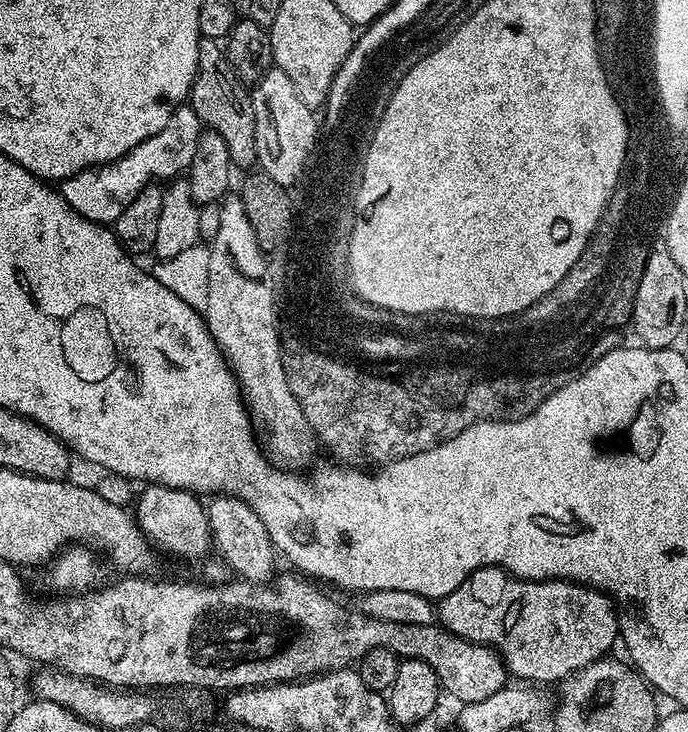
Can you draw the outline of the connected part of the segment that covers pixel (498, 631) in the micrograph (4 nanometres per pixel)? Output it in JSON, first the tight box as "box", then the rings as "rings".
{"box":[438,566,620,685],"rings":[[[495,566],[474,570],[464,583],[450,590],[450,594],[438,602],[438,620],[455,636],[495,648],[511,675],[513,672],[524,679],[521,681],[537,685],[560,680],[566,675],[569,677],[590,662],[607,657],[612,643],[617,643],[620,634],[615,603],[608,593],[599,588],[570,580],[520,580]]]}

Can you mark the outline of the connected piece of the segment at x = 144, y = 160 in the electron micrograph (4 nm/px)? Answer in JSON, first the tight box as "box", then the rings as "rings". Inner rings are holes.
{"box":[58,106,201,225],"rings":[[[191,106],[173,107],[172,117],[166,126],[162,126],[162,130],[158,130],[158,134],[146,138],[108,164],[97,164],[66,178],[59,185],[58,191],[78,215],[85,216],[95,224],[115,225],[122,210],[134,202],[134,198],[145,186],[153,182],[168,182],[187,173],[200,145],[201,131],[200,119]]]}

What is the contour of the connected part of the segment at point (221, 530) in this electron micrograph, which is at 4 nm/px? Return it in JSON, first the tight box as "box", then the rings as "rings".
{"box":[206,494,278,582],"rings":[[[220,494],[209,499],[206,507],[208,525],[212,531],[212,543],[217,549],[220,547],[225,560],[223,563],[229,569],[232,567],[236,571],[233,573],[239,579],[257,582],[271,581],[277,571],[275,568],[278,556],[273,549],[271,538],[268,537],[266,526],[262,526],[262,518],[258,518],[258,514],[244,500],[227,494]]]}

